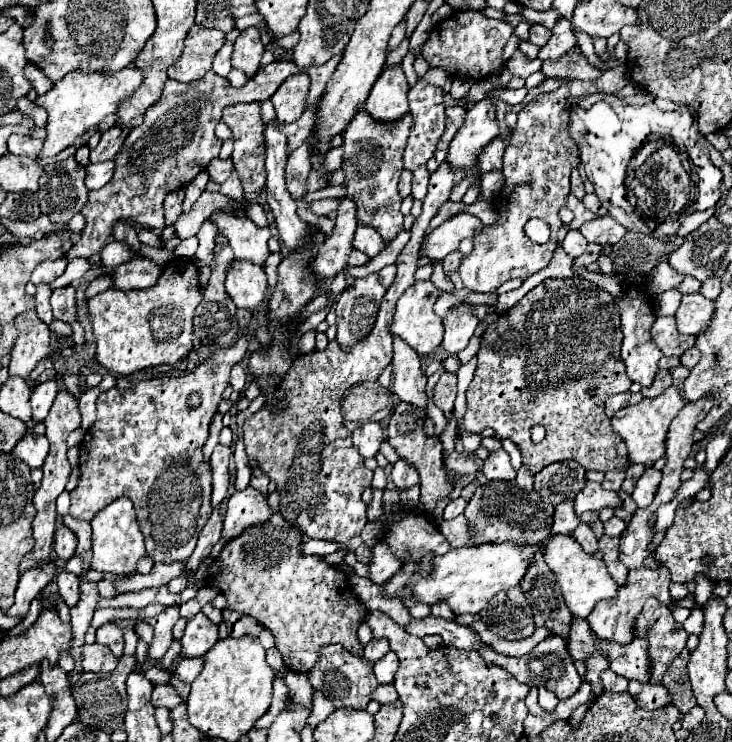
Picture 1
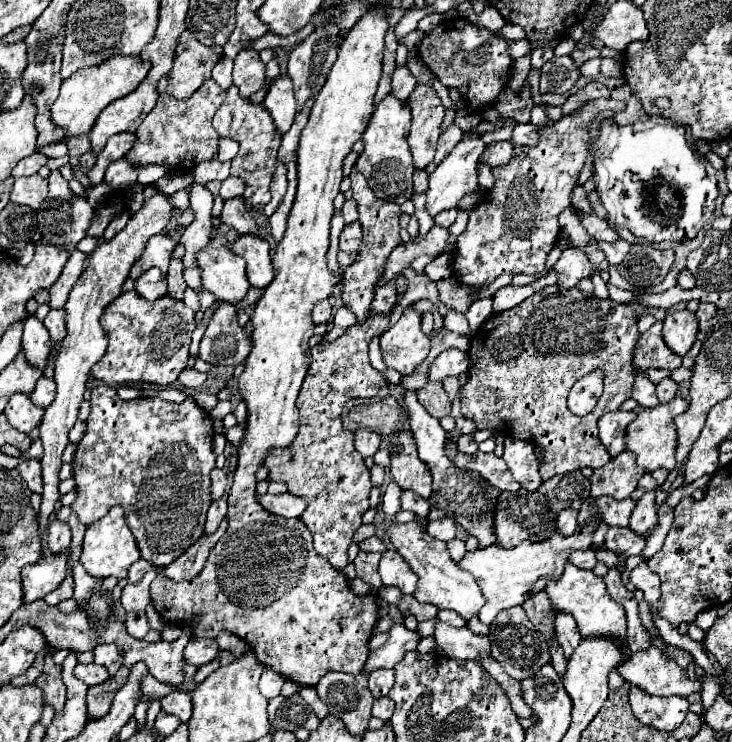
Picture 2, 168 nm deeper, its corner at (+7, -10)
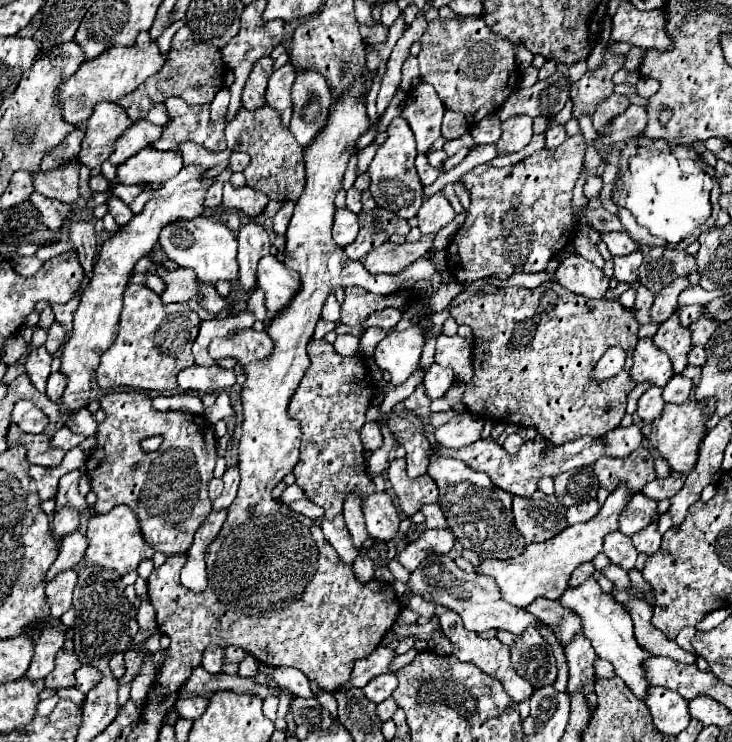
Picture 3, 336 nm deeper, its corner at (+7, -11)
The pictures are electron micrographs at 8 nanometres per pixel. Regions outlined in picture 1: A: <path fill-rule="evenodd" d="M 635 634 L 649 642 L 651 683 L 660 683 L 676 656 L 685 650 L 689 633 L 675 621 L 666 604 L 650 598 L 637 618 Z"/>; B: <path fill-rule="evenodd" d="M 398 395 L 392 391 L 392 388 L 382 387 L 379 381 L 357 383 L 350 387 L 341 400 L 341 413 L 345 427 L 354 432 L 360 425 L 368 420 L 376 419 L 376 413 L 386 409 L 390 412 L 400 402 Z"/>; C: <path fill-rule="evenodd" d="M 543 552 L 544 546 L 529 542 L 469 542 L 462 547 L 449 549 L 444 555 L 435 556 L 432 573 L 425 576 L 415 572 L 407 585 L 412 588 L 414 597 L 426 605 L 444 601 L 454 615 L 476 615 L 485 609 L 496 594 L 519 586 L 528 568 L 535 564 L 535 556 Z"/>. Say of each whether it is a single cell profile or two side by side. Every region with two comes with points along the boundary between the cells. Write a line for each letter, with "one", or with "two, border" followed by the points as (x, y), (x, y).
A: one
B: one
C: one

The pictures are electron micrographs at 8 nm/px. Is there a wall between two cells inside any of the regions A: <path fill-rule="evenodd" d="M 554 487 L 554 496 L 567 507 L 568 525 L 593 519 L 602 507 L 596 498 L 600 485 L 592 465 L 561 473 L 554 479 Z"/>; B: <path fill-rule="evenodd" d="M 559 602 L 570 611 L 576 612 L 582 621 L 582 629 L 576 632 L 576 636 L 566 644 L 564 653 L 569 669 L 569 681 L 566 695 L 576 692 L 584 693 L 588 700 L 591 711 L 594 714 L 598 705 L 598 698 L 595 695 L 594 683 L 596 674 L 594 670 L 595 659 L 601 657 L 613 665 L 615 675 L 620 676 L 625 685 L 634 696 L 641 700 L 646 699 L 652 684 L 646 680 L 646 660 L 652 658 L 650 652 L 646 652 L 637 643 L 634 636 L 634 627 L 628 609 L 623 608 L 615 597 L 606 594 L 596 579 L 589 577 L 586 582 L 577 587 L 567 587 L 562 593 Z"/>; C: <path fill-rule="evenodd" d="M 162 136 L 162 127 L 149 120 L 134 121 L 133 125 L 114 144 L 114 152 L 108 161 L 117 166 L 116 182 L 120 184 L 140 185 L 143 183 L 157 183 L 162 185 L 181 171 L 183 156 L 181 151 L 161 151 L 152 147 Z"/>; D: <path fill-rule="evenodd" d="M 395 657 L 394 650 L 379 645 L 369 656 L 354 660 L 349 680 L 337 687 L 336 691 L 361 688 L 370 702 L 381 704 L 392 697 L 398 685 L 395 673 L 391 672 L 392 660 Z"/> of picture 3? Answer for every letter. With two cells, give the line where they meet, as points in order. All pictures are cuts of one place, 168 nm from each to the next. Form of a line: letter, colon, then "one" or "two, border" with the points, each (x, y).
A: two, border (595, 498), (592, 497), (580, 503), (575, 503), (567, 508)
B: two, border (582, 629), (589, 643), (598, 656)
C: two, border (151, 147), (147, 146), (137, 151), (117, 167)
D: two, border (390, 672), (376, 675), (362, 689)

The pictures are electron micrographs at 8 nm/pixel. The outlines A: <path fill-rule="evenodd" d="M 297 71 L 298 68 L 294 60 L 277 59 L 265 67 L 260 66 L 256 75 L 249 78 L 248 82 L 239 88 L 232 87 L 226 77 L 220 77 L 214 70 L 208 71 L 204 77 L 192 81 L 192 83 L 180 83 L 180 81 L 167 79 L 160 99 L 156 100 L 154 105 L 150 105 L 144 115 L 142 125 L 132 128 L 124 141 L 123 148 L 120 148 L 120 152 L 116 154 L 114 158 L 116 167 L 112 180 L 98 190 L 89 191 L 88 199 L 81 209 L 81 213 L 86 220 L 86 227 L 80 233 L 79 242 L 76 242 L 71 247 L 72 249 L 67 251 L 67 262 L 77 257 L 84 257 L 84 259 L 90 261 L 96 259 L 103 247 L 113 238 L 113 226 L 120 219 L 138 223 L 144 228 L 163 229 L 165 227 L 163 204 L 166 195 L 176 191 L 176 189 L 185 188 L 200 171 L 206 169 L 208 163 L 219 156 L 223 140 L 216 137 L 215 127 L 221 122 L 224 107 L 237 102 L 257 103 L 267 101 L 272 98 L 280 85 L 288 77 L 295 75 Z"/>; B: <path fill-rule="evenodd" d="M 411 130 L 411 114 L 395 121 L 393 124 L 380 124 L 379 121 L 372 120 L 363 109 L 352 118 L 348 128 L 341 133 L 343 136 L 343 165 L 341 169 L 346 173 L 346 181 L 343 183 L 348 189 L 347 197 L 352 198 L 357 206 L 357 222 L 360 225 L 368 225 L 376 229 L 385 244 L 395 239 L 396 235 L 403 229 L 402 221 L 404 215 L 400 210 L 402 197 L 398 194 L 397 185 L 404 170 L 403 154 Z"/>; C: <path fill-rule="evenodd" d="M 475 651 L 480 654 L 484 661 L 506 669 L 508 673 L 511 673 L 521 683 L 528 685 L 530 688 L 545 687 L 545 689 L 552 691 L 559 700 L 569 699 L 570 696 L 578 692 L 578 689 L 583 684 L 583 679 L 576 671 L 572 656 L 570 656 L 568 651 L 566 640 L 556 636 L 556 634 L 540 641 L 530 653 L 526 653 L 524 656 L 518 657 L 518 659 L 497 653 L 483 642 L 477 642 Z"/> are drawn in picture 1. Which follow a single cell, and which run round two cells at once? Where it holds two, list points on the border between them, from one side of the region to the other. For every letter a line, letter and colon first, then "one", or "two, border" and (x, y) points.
A: one
B: one
C: one

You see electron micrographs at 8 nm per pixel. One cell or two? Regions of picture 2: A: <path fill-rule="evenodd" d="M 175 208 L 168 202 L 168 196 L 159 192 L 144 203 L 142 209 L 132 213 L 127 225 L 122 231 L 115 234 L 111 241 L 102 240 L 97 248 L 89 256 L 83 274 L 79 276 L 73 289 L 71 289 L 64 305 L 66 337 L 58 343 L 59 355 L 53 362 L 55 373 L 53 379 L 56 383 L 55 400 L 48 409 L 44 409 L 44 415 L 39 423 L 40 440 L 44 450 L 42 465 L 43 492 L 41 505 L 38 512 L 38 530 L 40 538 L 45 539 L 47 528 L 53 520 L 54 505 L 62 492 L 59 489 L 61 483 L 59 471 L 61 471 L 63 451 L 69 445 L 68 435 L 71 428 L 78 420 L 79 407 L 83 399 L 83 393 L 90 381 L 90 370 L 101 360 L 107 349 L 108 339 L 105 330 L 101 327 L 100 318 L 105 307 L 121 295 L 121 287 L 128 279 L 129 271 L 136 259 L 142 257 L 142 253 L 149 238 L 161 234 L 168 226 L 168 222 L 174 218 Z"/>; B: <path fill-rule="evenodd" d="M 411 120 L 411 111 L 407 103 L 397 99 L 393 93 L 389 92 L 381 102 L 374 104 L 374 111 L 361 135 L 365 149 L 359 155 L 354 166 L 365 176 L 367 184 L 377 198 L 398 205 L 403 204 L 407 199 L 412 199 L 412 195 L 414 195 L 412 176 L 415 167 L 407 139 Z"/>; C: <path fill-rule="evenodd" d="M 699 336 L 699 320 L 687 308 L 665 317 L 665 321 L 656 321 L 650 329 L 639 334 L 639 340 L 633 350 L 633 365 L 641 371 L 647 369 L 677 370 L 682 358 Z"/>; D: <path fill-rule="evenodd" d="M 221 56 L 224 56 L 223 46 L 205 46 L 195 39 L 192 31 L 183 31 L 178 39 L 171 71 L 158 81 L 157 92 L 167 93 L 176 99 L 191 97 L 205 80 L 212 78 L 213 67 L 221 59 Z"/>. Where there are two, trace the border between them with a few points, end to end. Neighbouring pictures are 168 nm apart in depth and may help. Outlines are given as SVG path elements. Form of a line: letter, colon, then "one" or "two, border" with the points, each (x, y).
A: one
B: one
C: two, border (663, 321), (661, 332), (664, 342), (674, 353), (682, 357)
D: one

